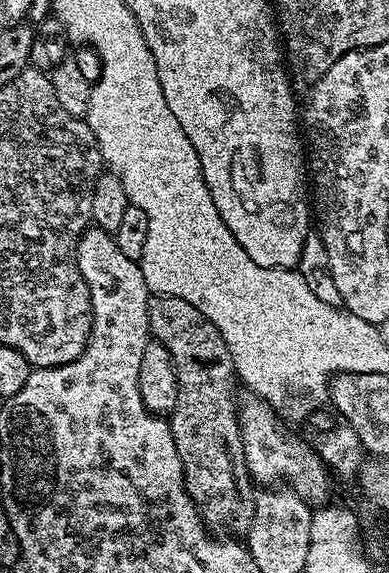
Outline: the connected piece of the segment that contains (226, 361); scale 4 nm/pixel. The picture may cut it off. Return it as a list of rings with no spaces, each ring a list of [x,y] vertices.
[[[155,294],[148,300],[148,320],[153,341],[168,348],[172,364],[176,368],[178,399],[168,421],[172,440],[176,440],[176,452],[180,452],[180,464],[186,481],[186,491],[196,504],[198,515],[211,531],[222,536],[242,536],[249,530],[254,515],[255,483],[250,477],[244,456],[242,426],[238,423],[239,399],[234,399],[234,361],[212,320],[192,308],[188,300],[176,296]]]

